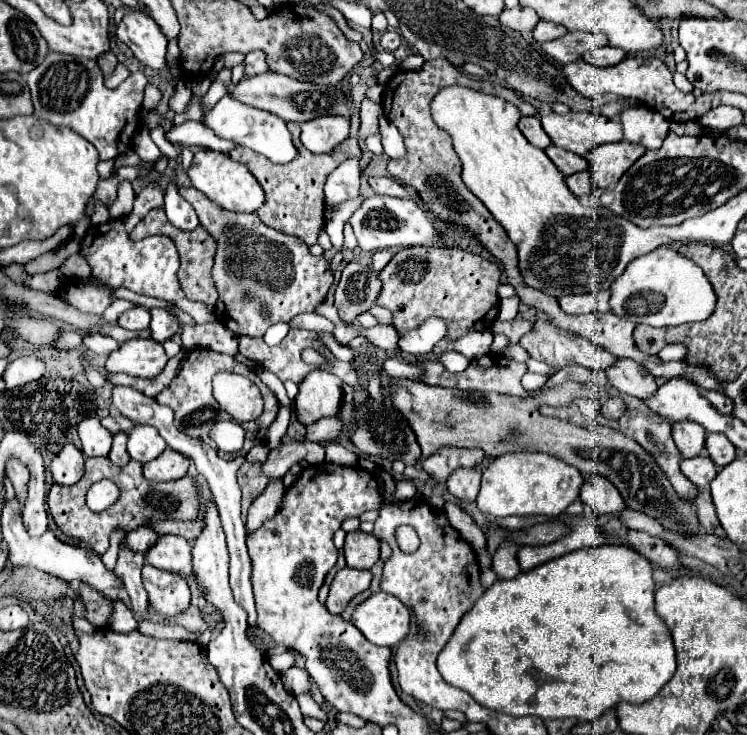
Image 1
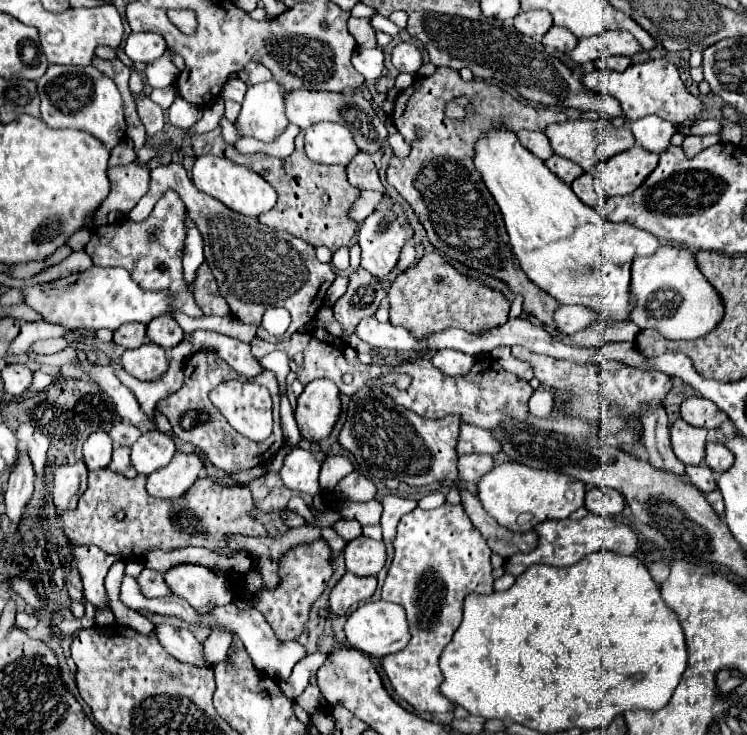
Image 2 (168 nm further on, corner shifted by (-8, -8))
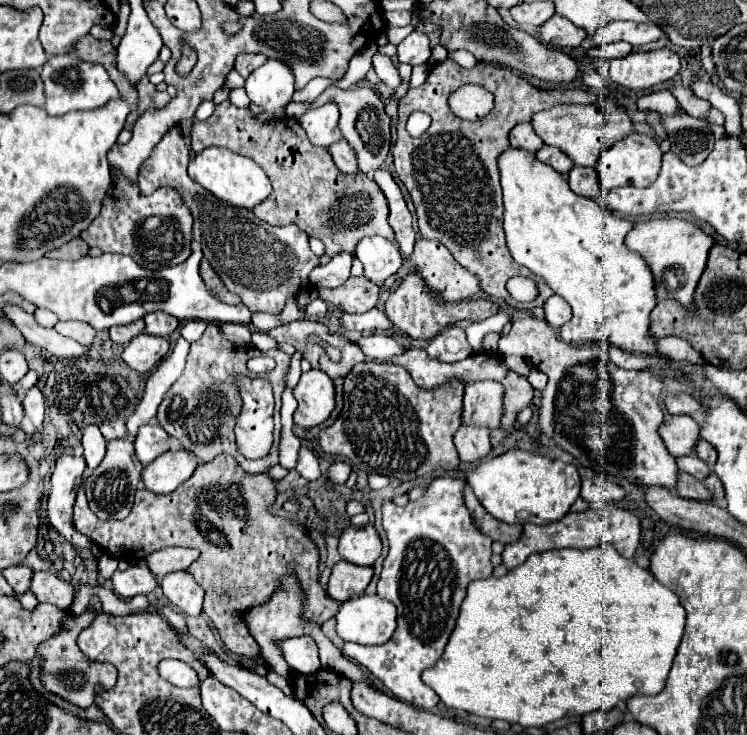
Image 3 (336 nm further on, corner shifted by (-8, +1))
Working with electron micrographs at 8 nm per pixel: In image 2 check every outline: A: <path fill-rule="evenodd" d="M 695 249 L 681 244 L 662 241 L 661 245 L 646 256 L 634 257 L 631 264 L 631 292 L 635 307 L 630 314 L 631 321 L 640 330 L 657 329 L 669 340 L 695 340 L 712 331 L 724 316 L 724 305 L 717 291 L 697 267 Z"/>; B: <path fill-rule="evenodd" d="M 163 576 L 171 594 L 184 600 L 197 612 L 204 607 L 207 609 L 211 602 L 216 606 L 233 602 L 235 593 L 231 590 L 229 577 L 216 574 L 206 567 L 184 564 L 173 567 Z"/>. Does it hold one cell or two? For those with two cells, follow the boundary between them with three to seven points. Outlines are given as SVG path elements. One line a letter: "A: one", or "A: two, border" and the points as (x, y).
A: one
B: one

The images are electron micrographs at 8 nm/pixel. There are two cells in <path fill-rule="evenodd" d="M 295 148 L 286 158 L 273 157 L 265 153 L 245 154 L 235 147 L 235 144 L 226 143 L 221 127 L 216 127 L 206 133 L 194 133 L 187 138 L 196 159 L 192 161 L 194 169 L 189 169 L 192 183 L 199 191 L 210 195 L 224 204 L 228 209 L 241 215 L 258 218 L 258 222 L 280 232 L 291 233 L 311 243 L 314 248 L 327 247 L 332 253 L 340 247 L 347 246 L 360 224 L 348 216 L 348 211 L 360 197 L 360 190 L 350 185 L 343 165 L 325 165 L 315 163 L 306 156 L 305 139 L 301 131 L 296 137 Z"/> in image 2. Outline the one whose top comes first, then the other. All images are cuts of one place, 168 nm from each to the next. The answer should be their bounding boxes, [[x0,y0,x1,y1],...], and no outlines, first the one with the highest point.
[[187,127,360,253],[189,155,277,218]]

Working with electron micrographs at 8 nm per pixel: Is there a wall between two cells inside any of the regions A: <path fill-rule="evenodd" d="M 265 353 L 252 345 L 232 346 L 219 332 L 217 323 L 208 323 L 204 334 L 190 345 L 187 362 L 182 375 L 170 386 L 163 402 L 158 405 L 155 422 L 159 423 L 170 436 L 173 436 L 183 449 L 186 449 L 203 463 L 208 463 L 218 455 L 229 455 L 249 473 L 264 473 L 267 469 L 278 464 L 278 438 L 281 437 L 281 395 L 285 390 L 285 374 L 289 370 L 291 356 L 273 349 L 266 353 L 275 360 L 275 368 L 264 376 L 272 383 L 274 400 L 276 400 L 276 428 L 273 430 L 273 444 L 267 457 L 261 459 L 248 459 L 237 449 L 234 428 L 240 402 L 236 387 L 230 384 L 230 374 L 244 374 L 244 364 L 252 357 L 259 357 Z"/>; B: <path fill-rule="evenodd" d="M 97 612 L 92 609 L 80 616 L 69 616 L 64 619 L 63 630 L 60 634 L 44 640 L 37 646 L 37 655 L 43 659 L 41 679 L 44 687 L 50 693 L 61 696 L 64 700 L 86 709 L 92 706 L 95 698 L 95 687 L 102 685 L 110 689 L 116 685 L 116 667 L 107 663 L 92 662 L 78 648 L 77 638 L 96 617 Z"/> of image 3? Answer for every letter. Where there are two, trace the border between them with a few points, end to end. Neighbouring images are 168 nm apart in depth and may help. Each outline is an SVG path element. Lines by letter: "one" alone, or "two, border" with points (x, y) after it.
A: one
B: one

